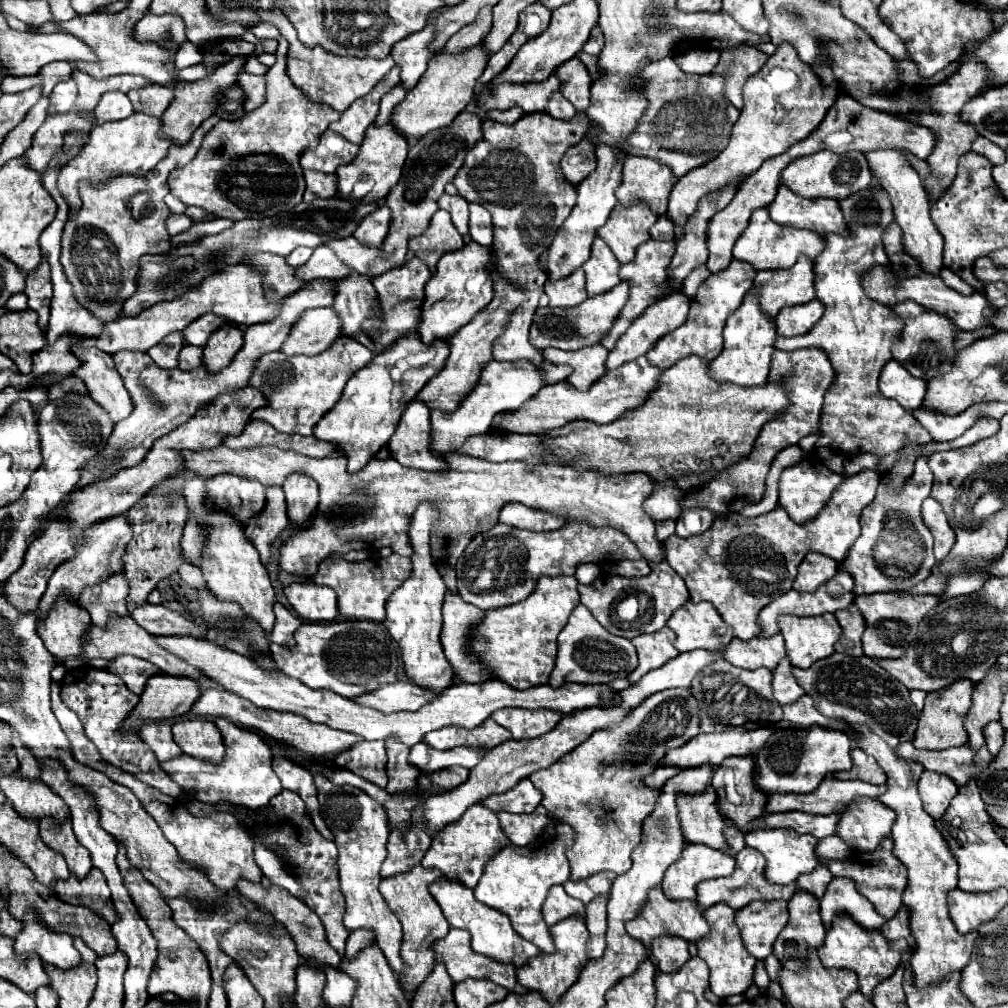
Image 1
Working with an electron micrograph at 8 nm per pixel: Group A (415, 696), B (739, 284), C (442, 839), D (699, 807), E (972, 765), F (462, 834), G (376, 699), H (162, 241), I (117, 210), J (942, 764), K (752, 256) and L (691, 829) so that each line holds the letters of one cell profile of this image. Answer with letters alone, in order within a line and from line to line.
A G
B
C F
D L
E J
H I
K

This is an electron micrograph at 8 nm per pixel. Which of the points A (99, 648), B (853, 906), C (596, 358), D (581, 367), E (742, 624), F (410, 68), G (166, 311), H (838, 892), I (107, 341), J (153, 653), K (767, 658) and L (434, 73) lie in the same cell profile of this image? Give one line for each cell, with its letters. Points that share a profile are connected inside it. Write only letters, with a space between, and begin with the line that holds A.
A J
B H
C D
E
F
G I
K
L

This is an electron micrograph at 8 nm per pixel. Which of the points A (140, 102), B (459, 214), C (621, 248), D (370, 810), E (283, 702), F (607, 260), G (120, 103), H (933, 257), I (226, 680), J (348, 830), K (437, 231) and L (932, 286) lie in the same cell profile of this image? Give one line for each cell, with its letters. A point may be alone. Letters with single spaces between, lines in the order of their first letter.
A
B
C
D J
E I
F
G
H
K
L

